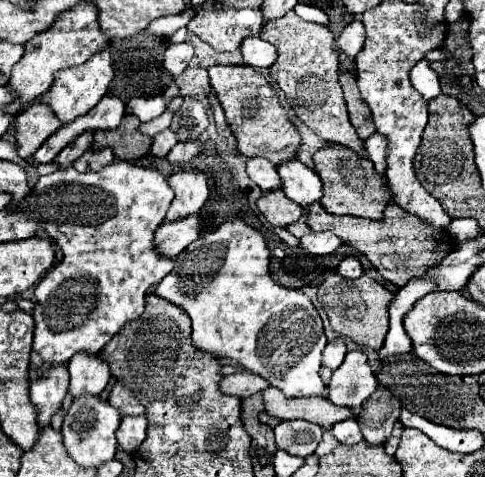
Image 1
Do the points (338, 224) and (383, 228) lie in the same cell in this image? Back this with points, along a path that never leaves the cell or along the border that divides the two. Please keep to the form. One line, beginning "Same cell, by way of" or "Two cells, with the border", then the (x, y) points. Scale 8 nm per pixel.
Same cell, by way of (363, 233)

